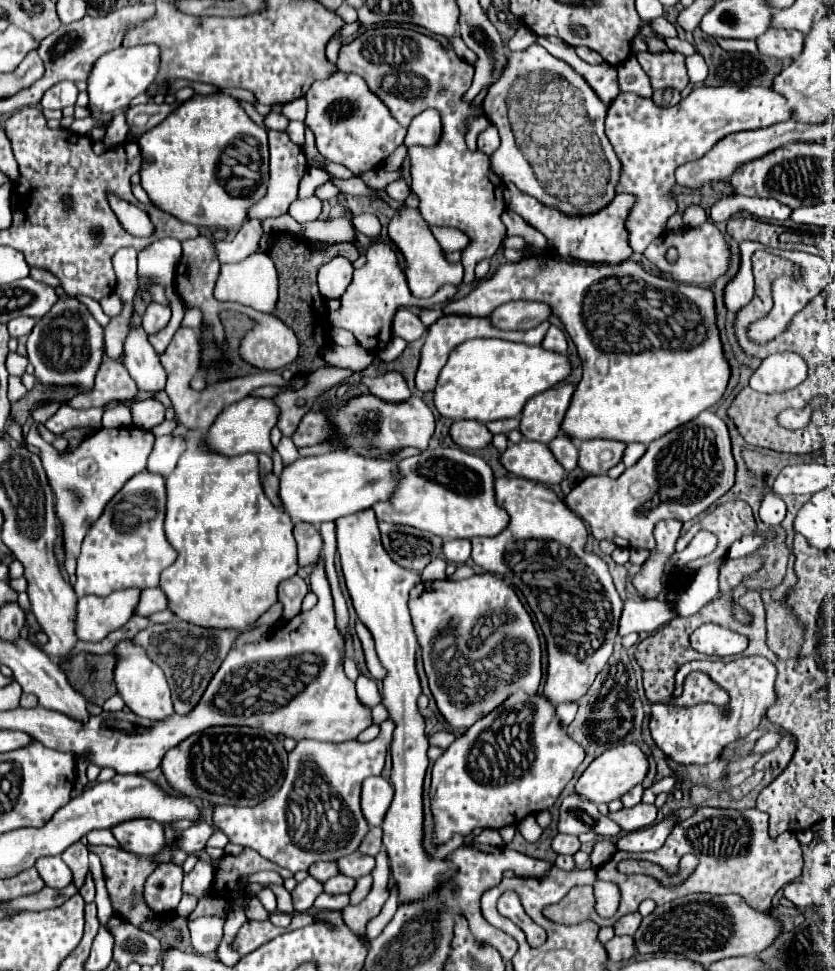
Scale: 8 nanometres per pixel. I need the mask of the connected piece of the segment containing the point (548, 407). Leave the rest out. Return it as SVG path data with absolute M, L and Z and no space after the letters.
M563 384L563 388L551 388L545 394L531 398L521 412L519 432L523 438L543 444L551 442L561 432L561 422L569 408L573 390L573 384Z

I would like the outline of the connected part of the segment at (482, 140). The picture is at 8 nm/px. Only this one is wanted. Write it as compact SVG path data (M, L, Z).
M489 124L489 128L479 134L477 146L479 146L479 150L481 150L483 154L487 154L487 156L493 154L493 152L499 148L499 132L497 132L497 128L495 128L493 124Z

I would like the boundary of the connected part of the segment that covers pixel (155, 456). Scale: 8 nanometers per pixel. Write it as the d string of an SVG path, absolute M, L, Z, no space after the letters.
M161 436L155 440L153 452L149 454L149 462L147 462L147 472L153 474L161 474L161 476L169 476L175 466L179 456L185 450L185 438L173 438L173 436Z

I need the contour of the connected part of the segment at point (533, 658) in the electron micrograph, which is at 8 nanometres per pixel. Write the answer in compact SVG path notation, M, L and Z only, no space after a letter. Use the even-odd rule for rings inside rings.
M475 574L459 582L421 582L411 590L409 608L431 694L439 712L453 728L469 728L515 690L537 692L541 682L537 630L515 590L497 574ZM449 630L453 632L455 646L443 646Z

